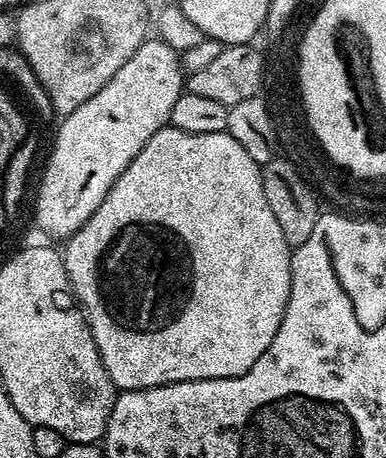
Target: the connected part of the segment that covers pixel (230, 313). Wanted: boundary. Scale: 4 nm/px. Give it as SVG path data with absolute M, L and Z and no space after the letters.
M166 125L162 131L155 133L155 137L151 137L151 141L147 141L147 145L143 145L131 165L123 169L89 220L64 240L63 258L70 288L101 354L101 364L118 392L162 387L164 383L186 383L192 379L239 377L247 373L251 365L263 357L267 345L271 345L283 321L291 293L291 248L283 237L283 229L279 229L279 221L275 221L275 213L271 213L271 205L267 205L261 168L228 131L183 133L172 125Z

